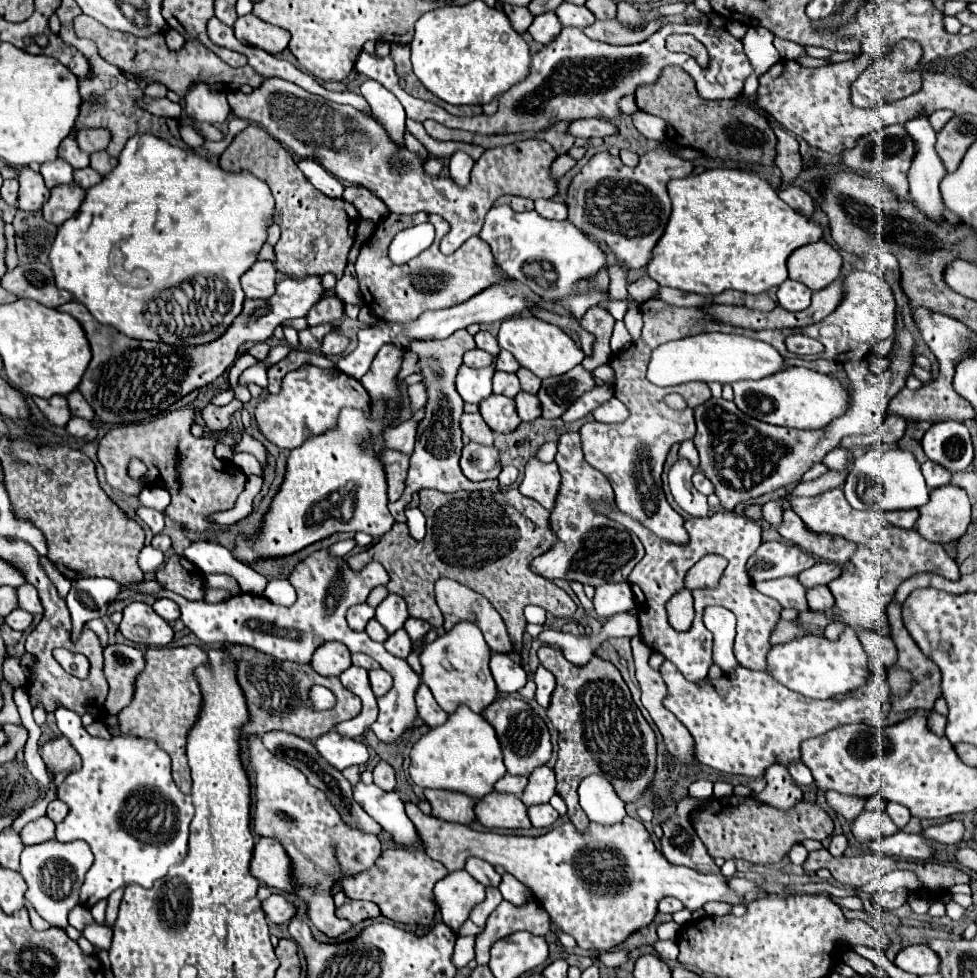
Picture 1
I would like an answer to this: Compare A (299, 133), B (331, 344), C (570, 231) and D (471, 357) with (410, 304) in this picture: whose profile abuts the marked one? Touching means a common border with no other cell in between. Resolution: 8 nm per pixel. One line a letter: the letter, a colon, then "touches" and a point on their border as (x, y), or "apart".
A: touches (444, 235)
B: apart
C: touches (493, 256)
D: apart

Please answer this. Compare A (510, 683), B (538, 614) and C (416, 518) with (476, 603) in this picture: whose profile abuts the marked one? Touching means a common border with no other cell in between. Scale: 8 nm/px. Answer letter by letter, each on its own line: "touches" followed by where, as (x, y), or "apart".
A: touches (501, 653)
B: apart
C: apart

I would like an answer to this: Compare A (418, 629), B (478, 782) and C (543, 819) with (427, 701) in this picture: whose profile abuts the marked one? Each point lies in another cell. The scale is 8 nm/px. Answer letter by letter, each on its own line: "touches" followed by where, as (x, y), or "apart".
A: apart
B: touches (440, 723)
C: apart

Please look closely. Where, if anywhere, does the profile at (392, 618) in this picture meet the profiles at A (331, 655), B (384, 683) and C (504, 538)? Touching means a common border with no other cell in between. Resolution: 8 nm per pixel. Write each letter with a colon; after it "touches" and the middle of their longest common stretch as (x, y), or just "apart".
A: apart
B: apart
C: touches (403, 599)

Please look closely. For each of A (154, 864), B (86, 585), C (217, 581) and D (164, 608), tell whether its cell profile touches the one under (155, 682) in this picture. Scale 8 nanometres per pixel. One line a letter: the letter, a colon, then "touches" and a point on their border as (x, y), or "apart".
A: touches (165, 753)
B: apart
C: apart
D: apart

